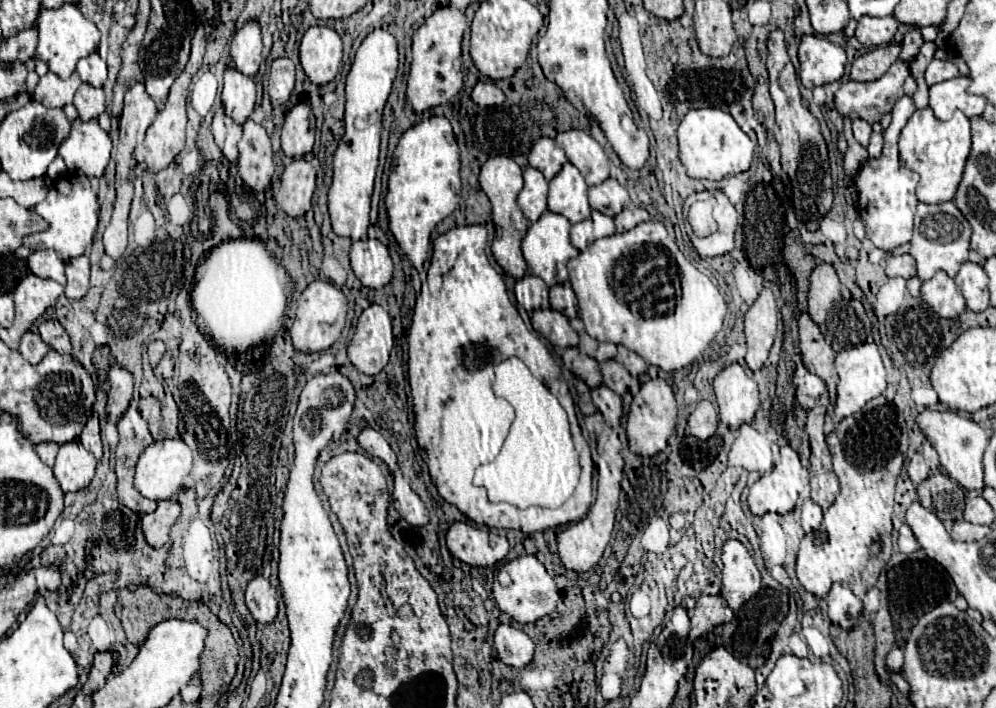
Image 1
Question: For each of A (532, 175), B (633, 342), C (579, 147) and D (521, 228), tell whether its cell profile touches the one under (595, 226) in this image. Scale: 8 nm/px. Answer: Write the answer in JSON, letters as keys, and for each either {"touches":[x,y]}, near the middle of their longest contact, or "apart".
{"A":"apart","B":{"touches":[597,239]},"C":"apart","D":"apart"}

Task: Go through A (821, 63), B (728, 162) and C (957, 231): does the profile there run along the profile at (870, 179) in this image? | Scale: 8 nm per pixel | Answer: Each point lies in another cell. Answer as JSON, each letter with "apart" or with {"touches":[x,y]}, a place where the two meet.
{"A":"apart","B":"apart","C":{"touches":[912,222]}}

